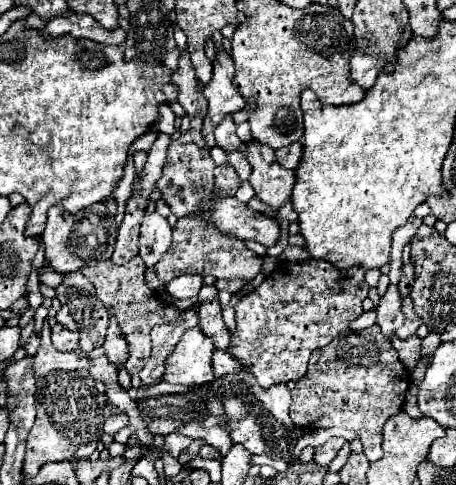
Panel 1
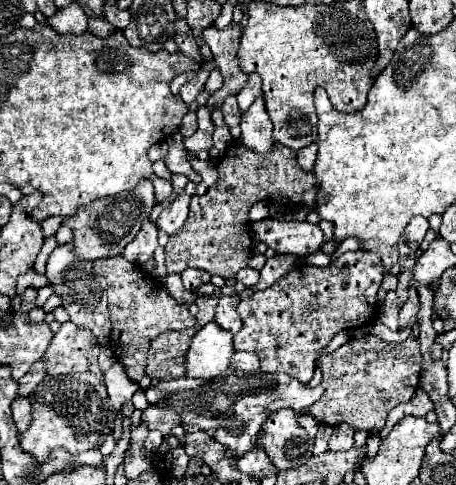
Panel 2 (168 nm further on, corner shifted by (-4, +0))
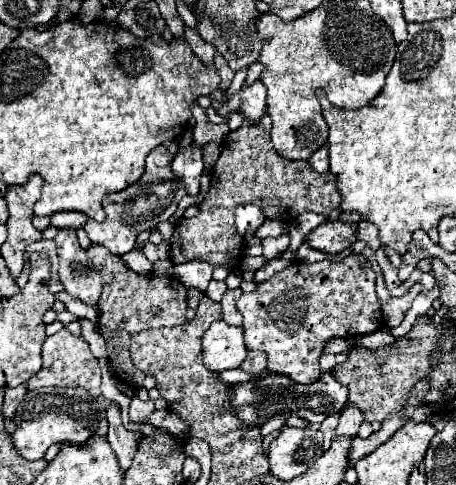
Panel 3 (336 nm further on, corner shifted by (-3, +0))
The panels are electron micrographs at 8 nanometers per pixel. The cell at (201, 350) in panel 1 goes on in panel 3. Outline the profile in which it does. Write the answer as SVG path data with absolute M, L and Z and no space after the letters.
M224 320L214 322L202 338L202 348L206 368L216 372L240 368L248 354L244 344L244 328L230 326Z

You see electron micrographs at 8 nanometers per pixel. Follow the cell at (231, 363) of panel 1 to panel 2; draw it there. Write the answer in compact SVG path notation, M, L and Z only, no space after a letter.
M233 352L231 368L243 370L243 372L257 372L259 370L259 358L253 352Z

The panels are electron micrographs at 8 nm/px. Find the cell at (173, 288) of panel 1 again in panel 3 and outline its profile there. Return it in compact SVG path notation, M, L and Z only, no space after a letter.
M192 260L184 264L174 264L174 278L178 278L184 286L196 288L200 292L206 292L210 280L212 280L214 266L204 260Z

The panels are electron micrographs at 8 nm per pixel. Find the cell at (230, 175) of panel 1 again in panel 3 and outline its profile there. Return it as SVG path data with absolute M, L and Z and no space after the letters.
M264 114L258 124L242 124L238 130L230 132L224 140L222 154L212 170L212 184L208 194L204 196L204 202L200 204L198 216L194 218L182 218L180 224L174 228L172 234L172 250L170 250L170 260L174 264L182 264L188 260L206 260L212 266L226 266L226 268L236 268L242 260L242 238L236 232L234 224L234 212L242 204L256 204L266 212L278 212L278 220L282 222L294 222L298 214L306 212L316 212L316 214L330 214L334 208L340 206L340 192L336 188L336 176L332 172L316 172L310 162L290 162L272 148L270 142L270 116Z

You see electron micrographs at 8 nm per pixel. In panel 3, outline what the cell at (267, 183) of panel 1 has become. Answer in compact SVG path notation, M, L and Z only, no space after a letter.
M258 80L252 86L244 86L240 92L226 98L226 102L222 104L220 110L224 110L226 114L230 114L230 110L240 110L242 116L250 124L256 124L260 120L260 116L264 116L264 112L266 112L266 88L264 88L264 84Z

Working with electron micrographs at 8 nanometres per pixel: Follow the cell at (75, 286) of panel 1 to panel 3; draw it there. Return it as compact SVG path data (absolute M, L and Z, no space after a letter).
M60 228L56 238L58 256L60 256L60 280L64 290L80 298L84 304L96 306L100 298L100 272L96 272L86 258L86 252L80 248L76 230Z

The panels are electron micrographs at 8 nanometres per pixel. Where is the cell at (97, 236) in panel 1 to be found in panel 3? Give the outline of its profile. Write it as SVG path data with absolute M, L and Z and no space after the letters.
M174 138L164 140L164 144L158 144L148 154L146 172L142 174L140 182L128 186L126 190L122 190L118 194L106 196L106 198L110 198L110 202L104 204L104 212L108 212L106 222L98 224L94 220L88 220L88 224L84 226L84 230L88 232L88 238L94 244L102 244L110 252L116 252L118 256L124 256L126 252L130 252L134 248L136 238L138 238L140 232L152 230L154 226L168 220L176 212L180 200L184 196L188 196L188 190L184 188L184 184L180 184L180 178L170 168L176 152L178 152L178 140L174 140Z

